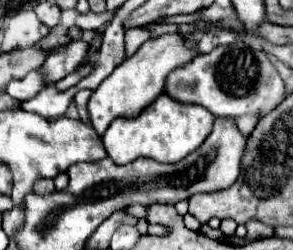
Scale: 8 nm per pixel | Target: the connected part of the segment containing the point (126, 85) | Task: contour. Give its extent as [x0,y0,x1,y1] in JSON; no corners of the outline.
[88,33,198,137]

